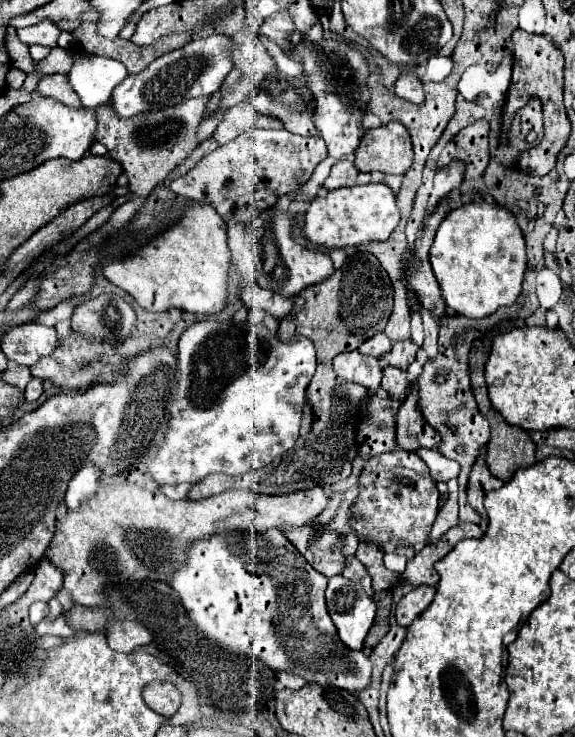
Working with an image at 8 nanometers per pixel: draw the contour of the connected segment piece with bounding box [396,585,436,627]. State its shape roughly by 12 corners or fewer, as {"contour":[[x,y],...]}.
{"contour":[[416,587],[396,607],[398,625],[410,623],[432,603],[436,587]]}

